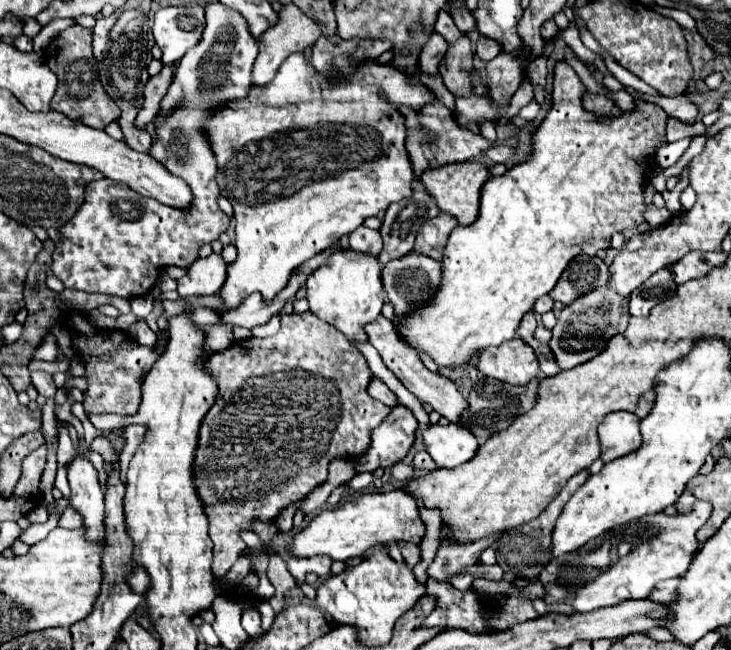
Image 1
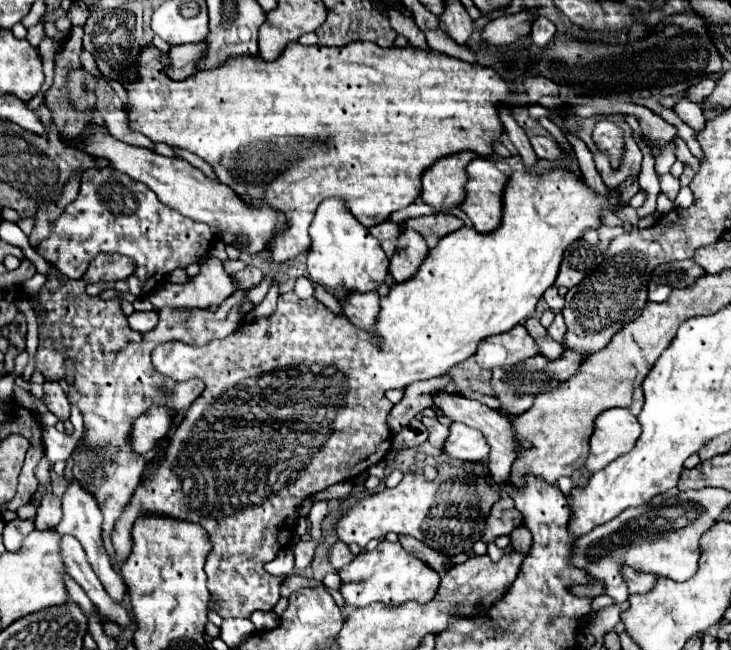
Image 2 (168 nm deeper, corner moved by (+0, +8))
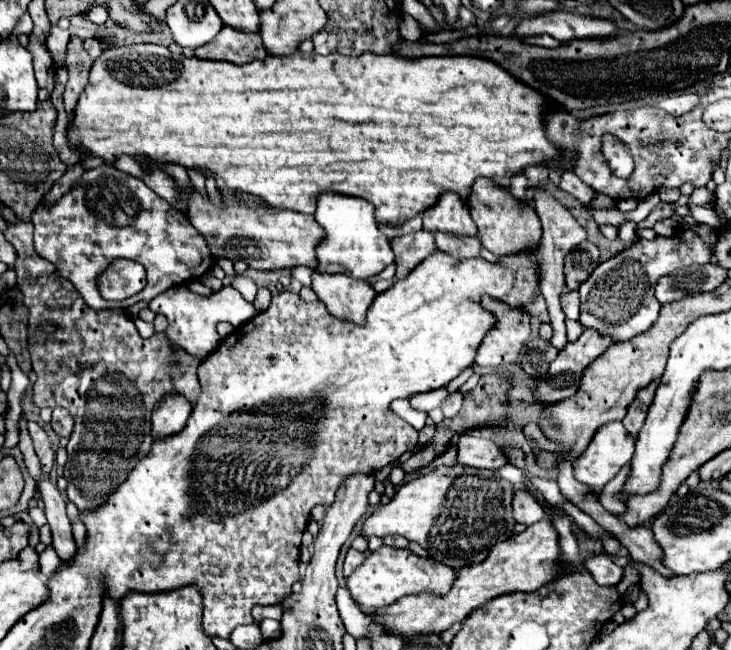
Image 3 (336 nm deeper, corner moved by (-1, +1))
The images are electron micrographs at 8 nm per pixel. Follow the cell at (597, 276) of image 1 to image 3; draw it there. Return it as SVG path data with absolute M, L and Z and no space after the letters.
M583 241L565 257L565 285L569 289L579 289L579 285L591 275L591 271L599 265L599 249Z

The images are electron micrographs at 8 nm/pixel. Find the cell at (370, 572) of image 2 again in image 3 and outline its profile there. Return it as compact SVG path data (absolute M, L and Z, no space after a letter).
M381 545L363 561L359 569L355 569L347 577L347 589L351 591L355 603L359 603L367 611L373 611L379 607L387 607L405 595L417 595L419 591L435 591L435 595L447 595L445 591L451 589L455 575L457 571L447 567L445 563L435 563L423 557L419 563L419 555L409 549Z

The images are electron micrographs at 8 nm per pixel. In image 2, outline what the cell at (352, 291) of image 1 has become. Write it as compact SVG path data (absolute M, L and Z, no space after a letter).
M328 198L318 206L316 216L310 224L310 238L312 238L312 250L308 252L308 274L314 284L332 292L334 298L344 300L352 292L376 292L380 288L380 284L386 280L388 256L380 248L380 242L362 224L358 224L358 220L348 212L348 208L342 204L342 200Z

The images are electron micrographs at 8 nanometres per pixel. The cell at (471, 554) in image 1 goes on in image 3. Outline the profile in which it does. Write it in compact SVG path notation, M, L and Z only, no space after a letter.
M519 489L519 491L515 493L513 511L515 511L515 521L517 521L517 523L525 523L525 525L537 523L537 521L543 519L543 515L545 515L543 505L541 505L541 503L535 499L535 495L531 495L531 491L527 491L527 489Z

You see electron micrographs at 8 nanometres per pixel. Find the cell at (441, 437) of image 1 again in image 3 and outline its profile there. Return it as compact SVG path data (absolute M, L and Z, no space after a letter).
M461 435L457 463L469 465L469 467L481 467L481 469L501 469L509 461L507 461L505 451L495 441Z

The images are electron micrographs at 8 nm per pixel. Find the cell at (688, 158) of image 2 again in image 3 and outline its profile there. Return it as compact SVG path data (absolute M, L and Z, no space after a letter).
M705 187L695 189L693 195L689 197L689 205L697 205L697 207L713 207L713 201L715 201L713 193Z

